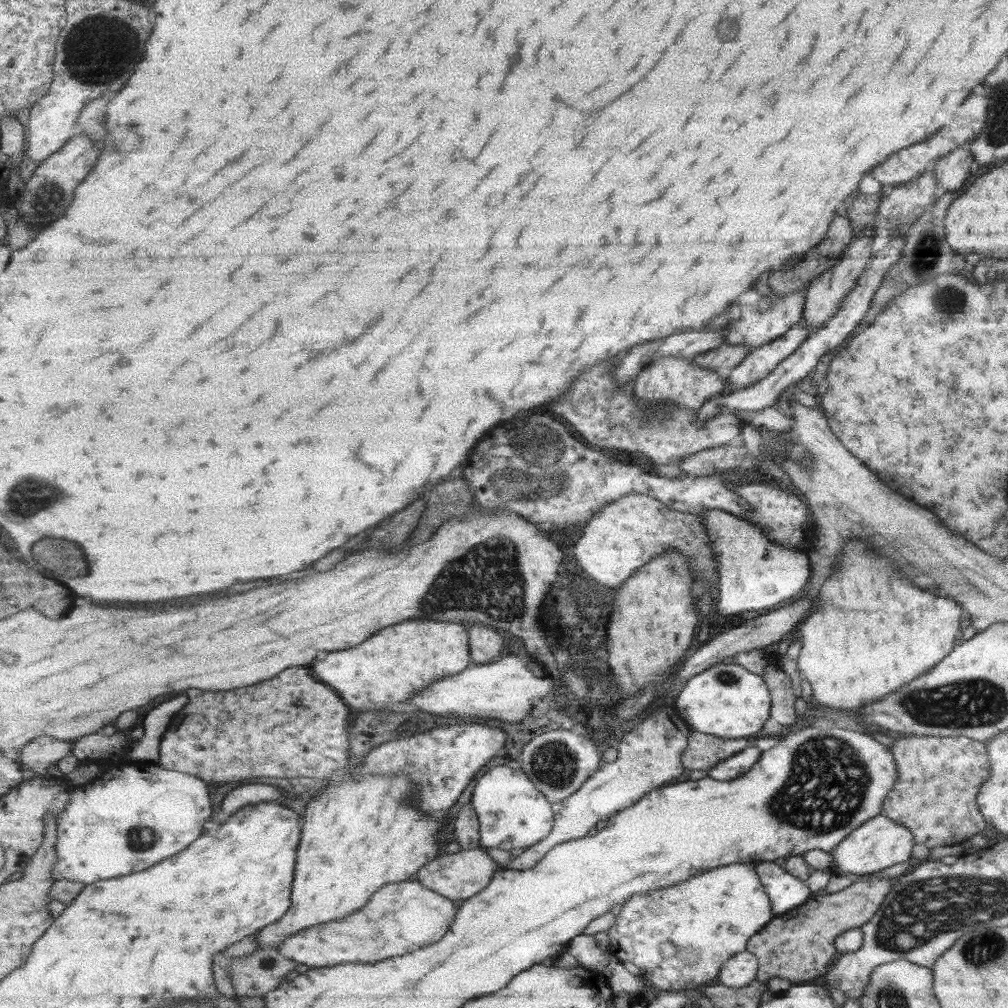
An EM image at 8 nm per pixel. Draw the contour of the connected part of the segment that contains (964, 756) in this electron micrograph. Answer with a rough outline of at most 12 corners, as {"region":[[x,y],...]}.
{"region":[[901,735],[881,806],[927,848],[985,830],[983,743]]}

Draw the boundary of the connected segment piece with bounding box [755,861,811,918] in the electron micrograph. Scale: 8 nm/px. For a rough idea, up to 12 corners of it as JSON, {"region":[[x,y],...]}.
{"region":[[773,861],[755,865],[769,897],[772,918],[811,892]]}

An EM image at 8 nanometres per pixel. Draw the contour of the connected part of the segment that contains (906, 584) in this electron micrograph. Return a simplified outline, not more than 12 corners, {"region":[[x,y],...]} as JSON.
{"region":[[856,536],[794,631],[813,702],[859,712],[943,660],[961,606]]}

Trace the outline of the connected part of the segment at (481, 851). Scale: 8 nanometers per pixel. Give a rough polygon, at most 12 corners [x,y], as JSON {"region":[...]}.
{"region":[[486,848],[428,862],[415,880],[459,903],[500,868]]}

